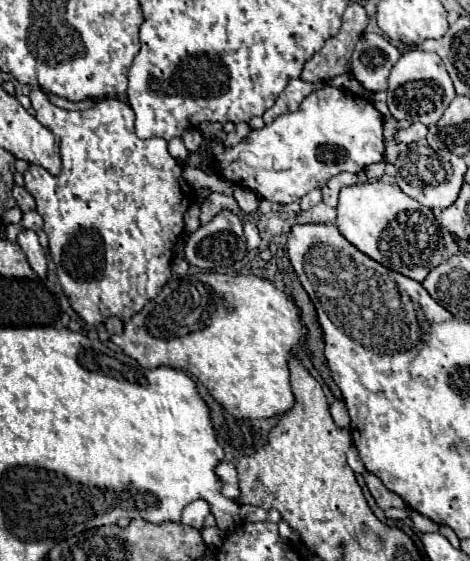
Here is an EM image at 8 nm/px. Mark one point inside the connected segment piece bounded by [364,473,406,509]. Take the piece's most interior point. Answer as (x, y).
(384, 498)

